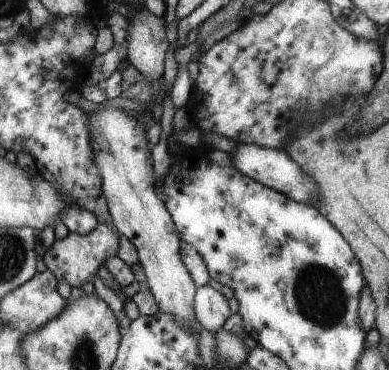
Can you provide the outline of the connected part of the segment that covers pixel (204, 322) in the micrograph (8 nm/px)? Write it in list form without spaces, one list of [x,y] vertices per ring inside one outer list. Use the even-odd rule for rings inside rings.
[[[208,283],[196,289],[195,312],[200,325],[212,332],[221,330],[231,315],[227,299]]]

